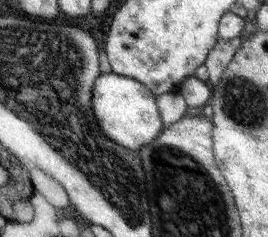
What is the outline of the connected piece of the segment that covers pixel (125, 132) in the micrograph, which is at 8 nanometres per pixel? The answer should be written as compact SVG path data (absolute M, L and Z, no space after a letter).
M113 72L96 79L93 91L93 107L97 107L97 123L109 139L116 140L121 147L139 151L163 133L165 123L156 97L137 79Z

